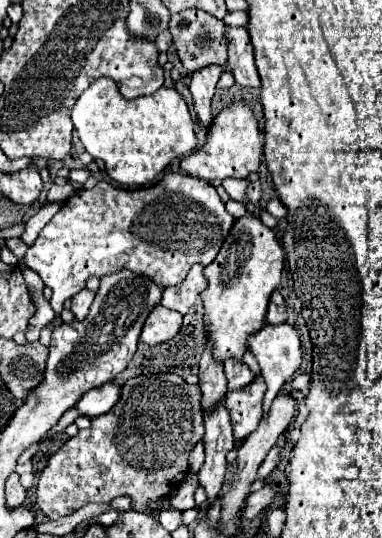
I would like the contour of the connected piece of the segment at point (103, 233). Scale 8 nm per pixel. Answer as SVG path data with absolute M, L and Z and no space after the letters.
M166 172L156 184L142 190L122 190L108 180L100 180L94 190L74 192L74 196L68 198L66 206L62 206L62 210L42 228L36 242L28 248L24 256L24 264L38 272L44 284L54 290L52 308L56 312L56 318L44 328L56 330L62 324L60 314L64 300L80 292L86 286L86 278L92 274L100 278L128 268L136 274L150 278L160 288L180 284L192 264L198 262L202 266L208 266L216 258L232 222L234 218L226 212L224 202L216 194L216 188L210 182L188 174Z

